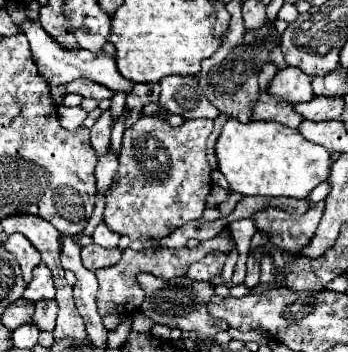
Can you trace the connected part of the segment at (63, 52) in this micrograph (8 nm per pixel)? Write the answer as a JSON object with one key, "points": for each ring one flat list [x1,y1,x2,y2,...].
{"points":[[24,19,22,25,18,27,18,31,28,37,30,49,32,49,32,57,34,57,34,61,38,65,40,77,50,87,60,87,60,85,66,85,66,83,78,79,78,77,86,77,86,79,92,79,96,83,106,85,112,91,124,91,124,93,132,91,132,83,118,73,114,57,110,57,106,53,104,55,92,55,90,51,84,51,84,49,66,49,60,43,56,43,56,39,52,35,48,35,42,29,42,25,38,21,34,21,34,19]]}

